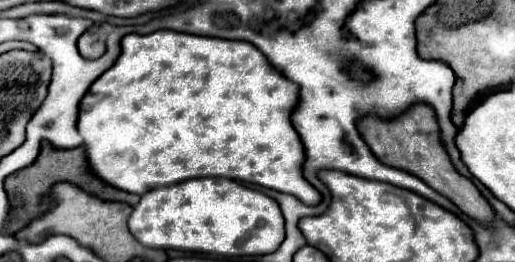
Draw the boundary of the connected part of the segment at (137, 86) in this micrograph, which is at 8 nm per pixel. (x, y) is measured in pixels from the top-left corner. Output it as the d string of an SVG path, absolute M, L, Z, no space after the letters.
M160 30L152 34L128 34L122 38L122 54L110 66L88 90L88 94L80 102L80 116L78 116L78 132L84 138L86 146L86 156L90 160L92 170L108 184L134 192L134 194L144 194L152 188L158 186L170 186L174 182L184 182L190 178L204 178L204 176L224 176L230 180L240 180L240 182L250 182L250 184L260 184L264 188L272 188L284 194L294 194L298 200L306 202L308 206L314 206L322 200L320 192L304 178L302 174L302 162L306 158L302 140L298 132L294 130L290 116L294 112L294 106L298 104L298 84L290 82L280 70L274 70L274 66L268 64L268 58L254 48L250 42L242 40L222 40L222 38L208 38L208 36L194 36L194 34L184 34L184 32L172 32L172 30Z

